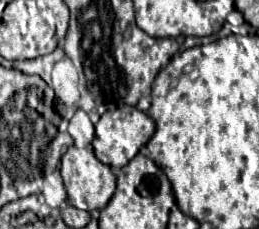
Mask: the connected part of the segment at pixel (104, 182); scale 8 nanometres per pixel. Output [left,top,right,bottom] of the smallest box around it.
[61,147,115,211]

